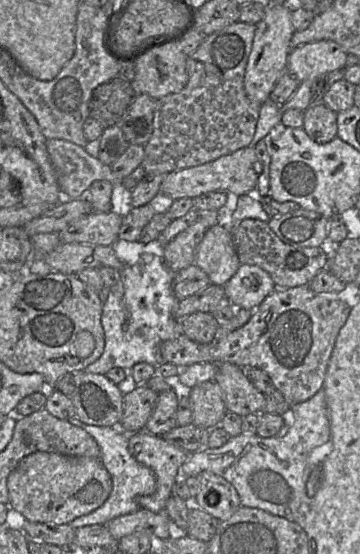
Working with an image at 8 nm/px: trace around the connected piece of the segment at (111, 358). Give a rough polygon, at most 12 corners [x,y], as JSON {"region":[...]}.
{"region":[[143,252],[102,307],[104,351],[86,372],[163,364],[183,335],[174,274]]}

